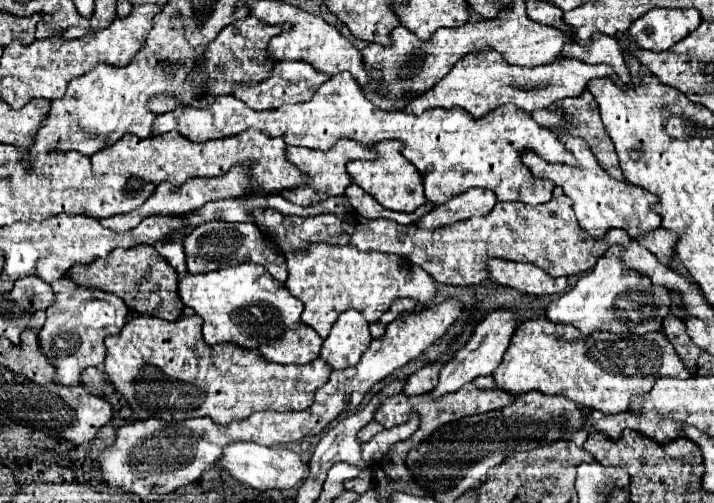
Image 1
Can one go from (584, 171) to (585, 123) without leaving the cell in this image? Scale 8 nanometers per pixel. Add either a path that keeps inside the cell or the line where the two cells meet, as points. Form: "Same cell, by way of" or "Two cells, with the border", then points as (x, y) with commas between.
Two cells, with the border (558, 124), (569, 128), (574, 135), (584, 138), (591, 147), (593, 154), (598, 158), (599, 164), (605, 170), (608, 170), (608, 173), (612, 176)

